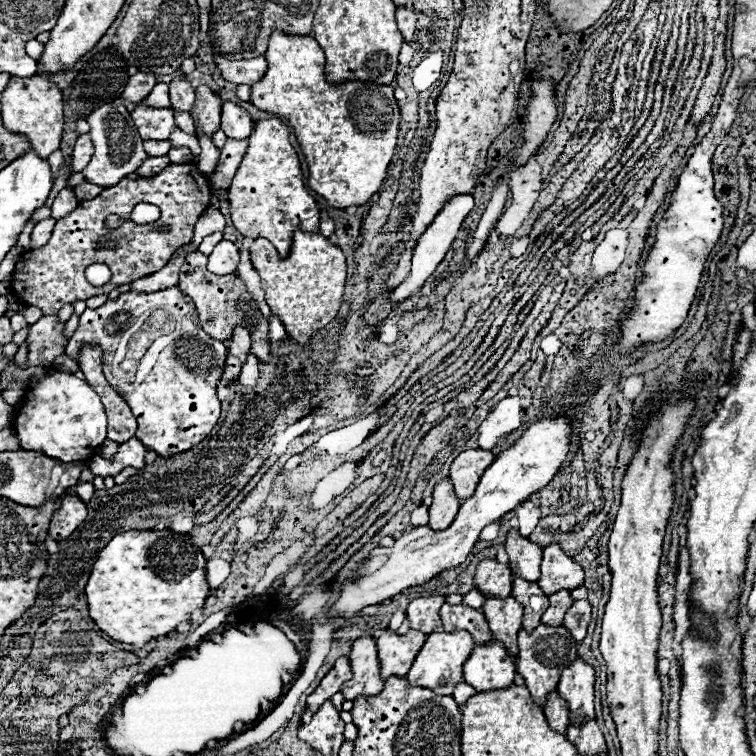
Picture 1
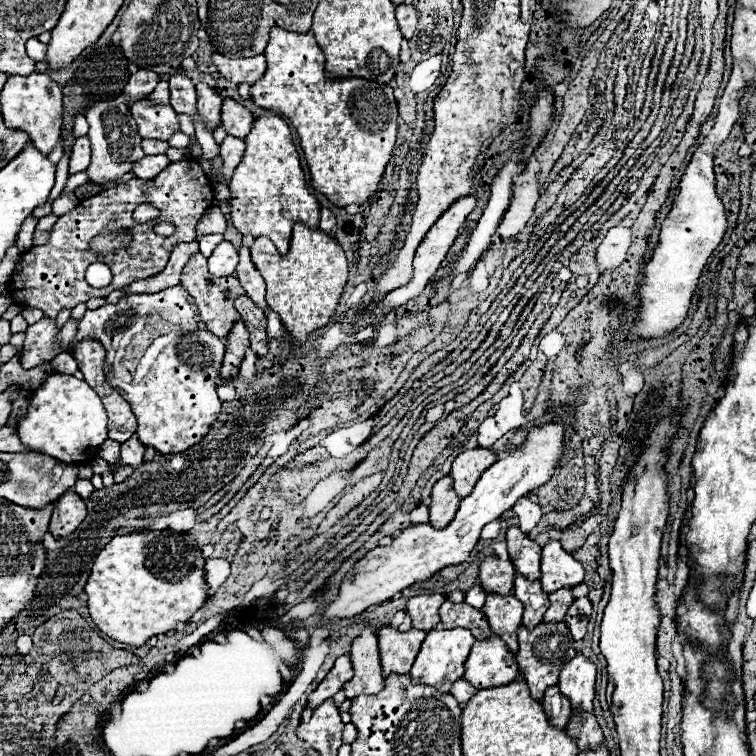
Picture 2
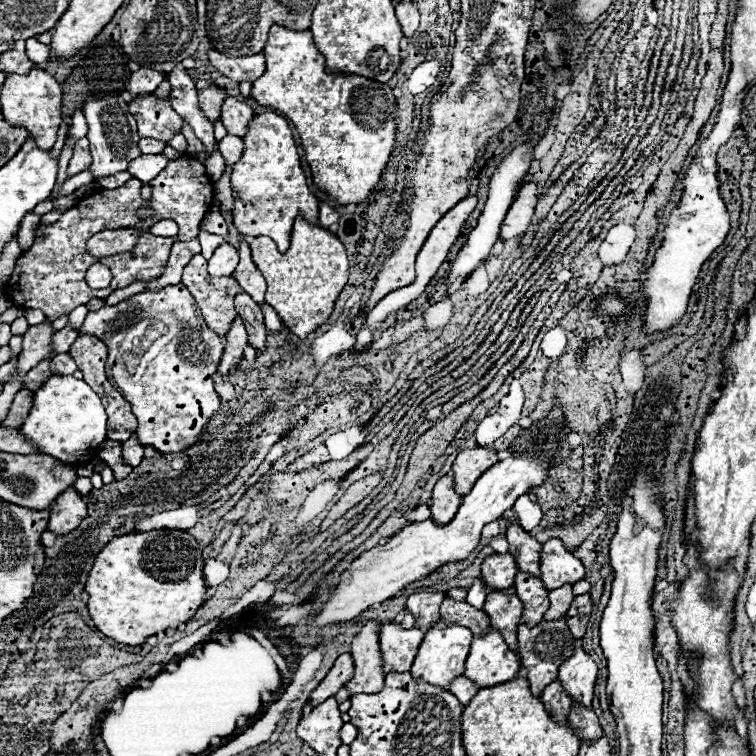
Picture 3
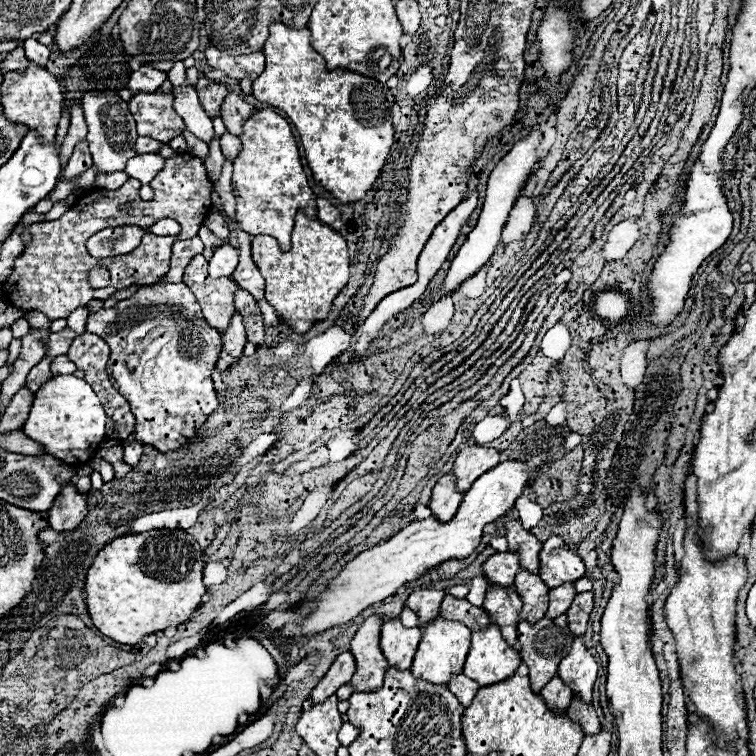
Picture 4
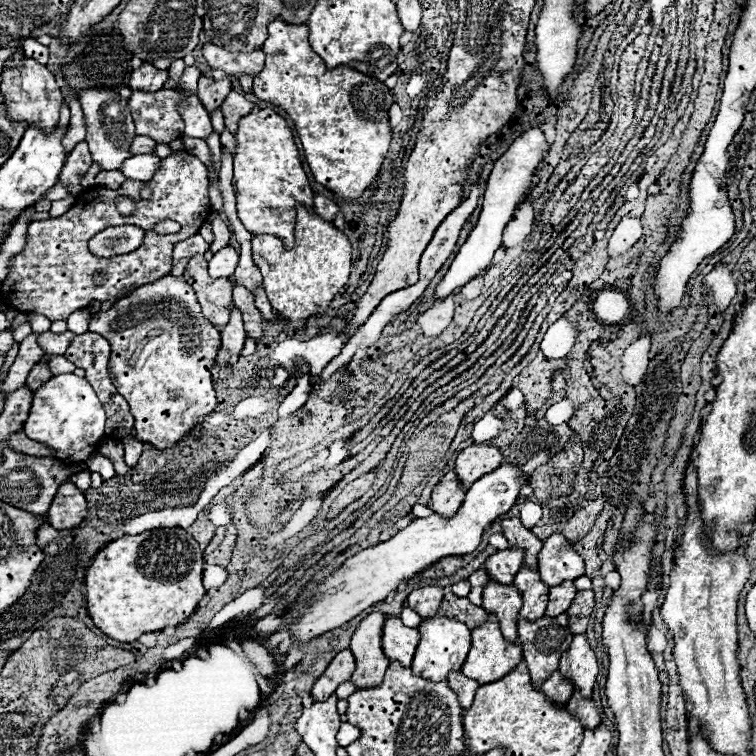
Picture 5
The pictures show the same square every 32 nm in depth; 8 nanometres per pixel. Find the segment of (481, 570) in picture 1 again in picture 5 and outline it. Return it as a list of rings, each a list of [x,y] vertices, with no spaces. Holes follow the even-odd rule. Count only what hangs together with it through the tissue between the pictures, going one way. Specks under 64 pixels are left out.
[[[508,548],[508,550],[496,552],[496,554],[488,556],[488,560],[484,562],[484,570],[486,570],[488,578],[498,584],[506,584],[506,586],[510,586],[514,582],[514,576],[520,572],[520,568],[522,568],[522,550],[520,548]]]

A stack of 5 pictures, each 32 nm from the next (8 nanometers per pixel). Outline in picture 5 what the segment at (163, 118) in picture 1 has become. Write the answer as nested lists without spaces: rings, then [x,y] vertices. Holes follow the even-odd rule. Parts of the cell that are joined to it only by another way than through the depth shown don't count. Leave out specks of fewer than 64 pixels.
[[[158,90],[158,92],[132,92],[128,106],[136,122],[138,136],[150,136],[160,144],[170,144],[184,132],[184,120],[176,110],[180,92]]]

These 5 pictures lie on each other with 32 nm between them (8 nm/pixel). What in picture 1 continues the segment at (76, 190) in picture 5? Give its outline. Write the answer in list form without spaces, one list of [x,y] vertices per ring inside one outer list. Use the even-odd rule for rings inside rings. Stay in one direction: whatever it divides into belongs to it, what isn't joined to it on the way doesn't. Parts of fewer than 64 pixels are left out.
[[[88,134],[78,136],[76,146],[74,146],[74,154],[72,154],[72,170],[74,172],[82,172],[82,168],[86,168],[86,164],[90,162],[90,156],[94,154],[94,146]]]

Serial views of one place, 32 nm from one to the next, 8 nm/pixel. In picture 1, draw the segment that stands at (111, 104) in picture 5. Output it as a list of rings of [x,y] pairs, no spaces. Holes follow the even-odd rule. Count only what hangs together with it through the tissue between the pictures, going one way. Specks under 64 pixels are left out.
[[[118,100],[96,108],[88,116],[88,124],[90,124],[90,136],[94,142],[94,156],[92,156],[90,164],[82,170],[86,182],[96,184],[106,190],[106,188],[118,184],[118,180],[136,172],[142,166],[142,160],[148,158],[144,152],[144,146],[142,146],[144,140],[138,136],[138,130],[134,128],[130,112]]]

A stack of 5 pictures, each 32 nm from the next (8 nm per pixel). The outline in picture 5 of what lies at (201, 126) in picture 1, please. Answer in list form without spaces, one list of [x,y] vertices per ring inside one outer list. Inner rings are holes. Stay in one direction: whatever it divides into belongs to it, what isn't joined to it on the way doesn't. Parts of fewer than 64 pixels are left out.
[[[200,76],[200,80],[198,80],[198,98],[208,114],[212,114],[214,110],[220,108],[222,100],[228,96],[228,92],[230,92],[230,76],[222,78],[222,80]]]

